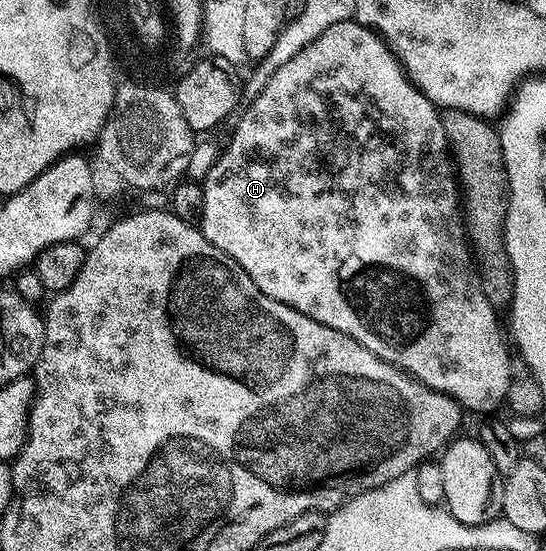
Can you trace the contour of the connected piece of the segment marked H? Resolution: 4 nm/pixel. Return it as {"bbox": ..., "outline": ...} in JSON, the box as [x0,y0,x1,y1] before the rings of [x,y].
{"bbox":[200,19,512,412],"outline":[[[345,19],[336,25],[331,25],[329,29],[324,29],[324,33],[320,33],[320,37],[316,37],[316,41],[312,41],[312,45],[304,45],[304,49],[300,49],[300,53],[296,53],[296,57],[292,57],[292,61],[288,61],[288,65],[282,65],[280,69],[276,69],[276,73],[266,82],[264,89],[260,89],[260,93],[256,98],[249,100],[245,104],[245,107],[241,114],[237,116],[237,119],[239,118],[238,124],[235,125],[234,132],[230,135],[230,144],[227,147],[223,146],[221,148],[216,165],[212,165],[212,169],[207,173],[202,183],[204,201],[202,202],[202,213],[200,216],[200,230],[207,241],[212,245],[216,245],[216,249],[223,251],[232,262],[239,263],[244,269],[244,273],[248,273],[248,277],[252,277],[254,284],[268,297],[272,297],[276,301],[280,301],[284,305],[296,309],[300,313],[310,317],[312,321],[316,321],[320,325],[326,325],[328,329],[334,329],[345,335],[351,335],[360,345],[364,345],[364,349],[376,353],[376,357],[380,357],[385,363],[391,363],[392,366],[398,367],[399,370],[413,376],[419,383],[424,384],[425,387],[431,387],[433,391],[439,391],[454,399],[458,403],[458,406],[467,412],[494,411],[498,406],[503,406],[506,403],[506,394],[510,388],[512,378],[512,372],[510,372],[511,348],[508,346],[508,339],[504,334],[503,324],[502,327],[498,324],[499,312],[488,301],[488,297],[484,297],[484,289],[480,285],[478,268],[474,262],[470,244],[466,237],[466,228],[460,206],[460,188],[450,148],[446,142],[442,117],[439,108],[434,106],[433,101],[428,97],[424,97],[424,93],[411,83],[410,76],[406,74],[402,64],[399,63],[398,56],[387,47],[385,39],[378,32],[371,31],[370,28],[365,27],[364,24],[354,19]]]}

